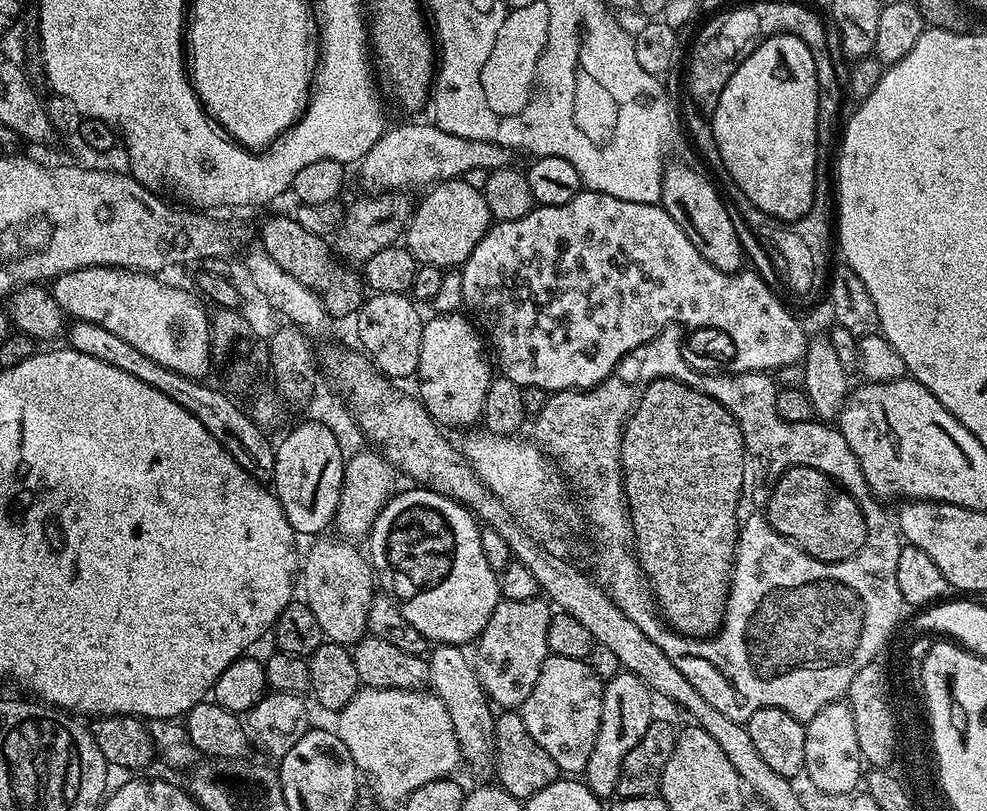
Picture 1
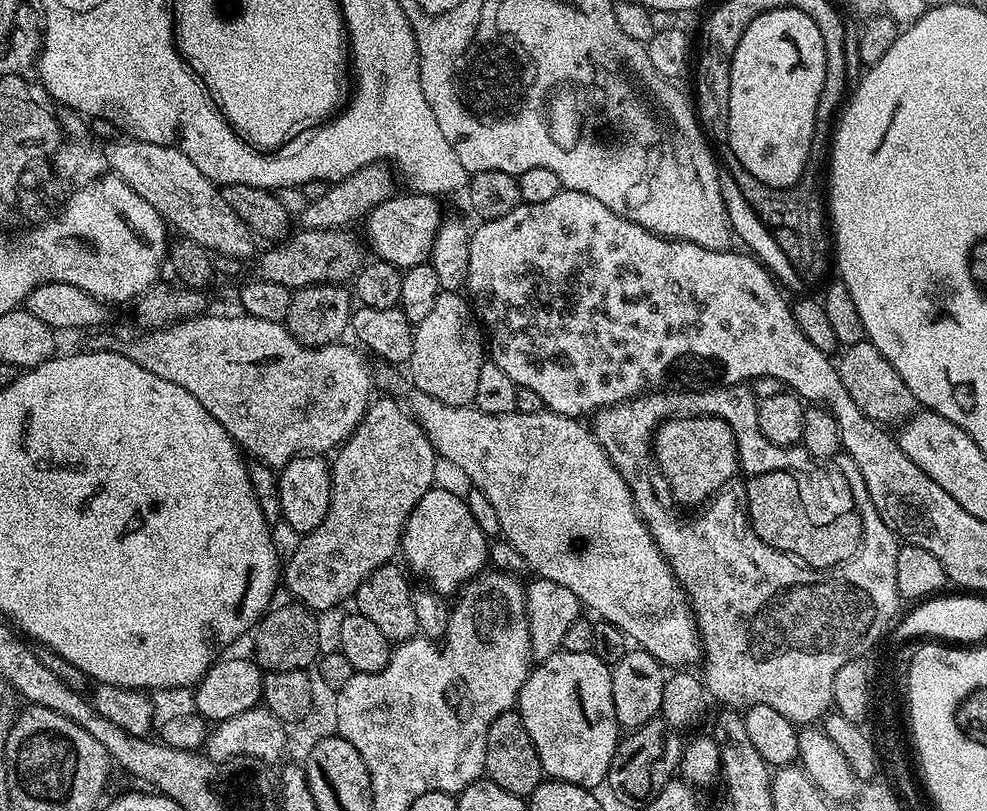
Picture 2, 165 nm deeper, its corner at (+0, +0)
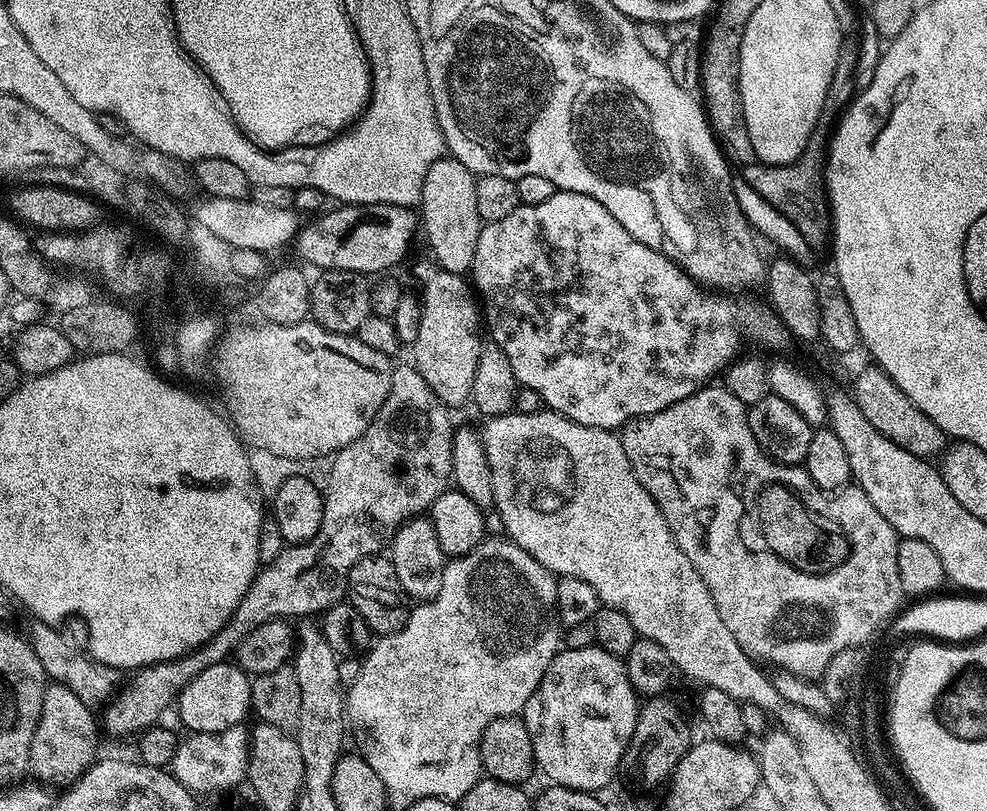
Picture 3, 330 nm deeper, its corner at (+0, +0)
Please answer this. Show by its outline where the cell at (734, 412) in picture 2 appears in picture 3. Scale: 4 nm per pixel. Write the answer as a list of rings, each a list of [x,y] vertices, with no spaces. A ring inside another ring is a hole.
[[[712,386],[700,387],[694,394],[683,396],[678,402],[666,406],[666,410],[656,412],[653,416],[637,416],[629,420],[622,429],[626,458],[630,458],[630,466],[634,470],[634,474],[640,479],[642,486],[650,494],[650,498],[654,498],[658,510],[662,510],[662,514],[666,518],[666,522],[670,526],[670,530],[674,534],[682,554],[686,554],[686,558],[690,558],[694,570],[698,570],[702,582],[706,582],[706,586],[710,590],[710,598],[714,598],[714,606],[718,610],[722,622],[726,622],[726,630],[730,630],[730,634],[734,634],[738,646],[742,646],[742,650],[757,661],[764,662],[763,660],[769,660],[770,663],[777,664],[775,666],[777,669],[784,669],[805,678],[823,677],[827,664],[838,654],[838,650],[843,650],[845,645],[850,642],[855,643],[858,640],[863,640],[864,636],[868,636],[869,629],[873,628],[877,621],[881,620],[881,617],[886,618],[889,616],[888,612],[893,610],[901,611],[902,604],[900,600],[903,601],[905,599],[905,594],[902,590],[902,582],[898,578],[898,546],[900,545],[900,540],[897,537],[894,526],[890,526],[890,522],[886,522],[886,518],[882,518],[882,514],[878,514],[878,509],[875,508],[874,502],[870,502],[870,498],[866,498],[864,492],[856,492],[859,484],[852,482],[852,508],[868,508],[868,520],[864,520],[864,516],[852,516],[852,536],[856,536],[856,546],[853,549],[849,548],[848,556],[837,568],[831,572],[823,572],[820,575],[808,575],[780,560],[772,552],[767,550],[751,552],[740,541],[742,520],[736,516],[736,512],[746,512],[746,504],[744,500],[736,504],[736,499],[741,496],[741,493],[736,488],[728,492],[728,483],[730,482],[728,480],[728,472],[732,472],[732,456],[756,456],[756,445],[758,444],[752,444],[754,434],[750,430],[746,405],[738,398],[734,398],[734,394],[730,394],[727,388],[723,386],[717,386],[717,388],[708,387]]]

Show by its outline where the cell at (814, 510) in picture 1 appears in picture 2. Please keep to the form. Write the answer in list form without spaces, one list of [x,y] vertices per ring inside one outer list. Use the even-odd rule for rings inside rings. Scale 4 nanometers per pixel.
[[[772,471],[766,474],[760,474],[747,479],[746,494],[744,493],[744,506],[746,515],[749,519],[751,533],[760,541],[766,542],[767,545],[773,546],[780,552],[798,559],[808,567],[817,568],[820,571],[831,570],[839,567],[847,560],[855,556],[860,549],[862,538],[861,524],[859,517],[852,512],[839,514],[834,521],[822,524],[812,524],[808,518],[806,510],[807,505],[802,501],[800,495],[800,480],[795,473],[786,471]]]

